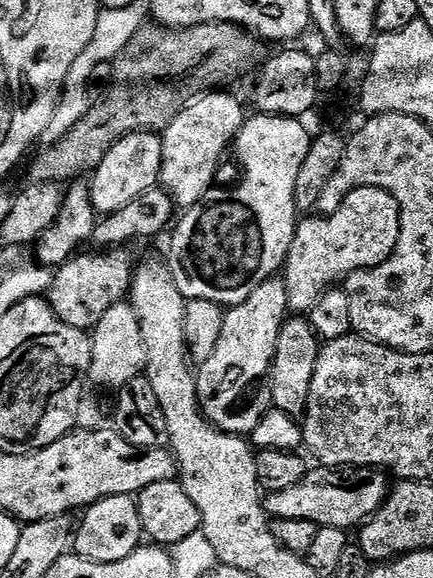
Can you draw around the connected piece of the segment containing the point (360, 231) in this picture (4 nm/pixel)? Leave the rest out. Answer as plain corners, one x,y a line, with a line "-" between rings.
375,187
352,189
336,213
314,213
299,218
284,268
289,310
295,316
305,316
318,304
323,293
337,284
334,282
338,278
341,280
353,271
367,271
388,261
402,238
401,226
402,210
397,201
384,189

